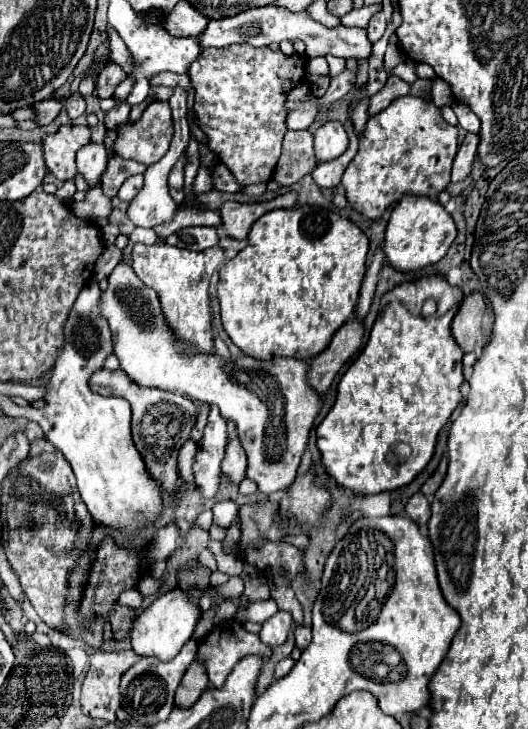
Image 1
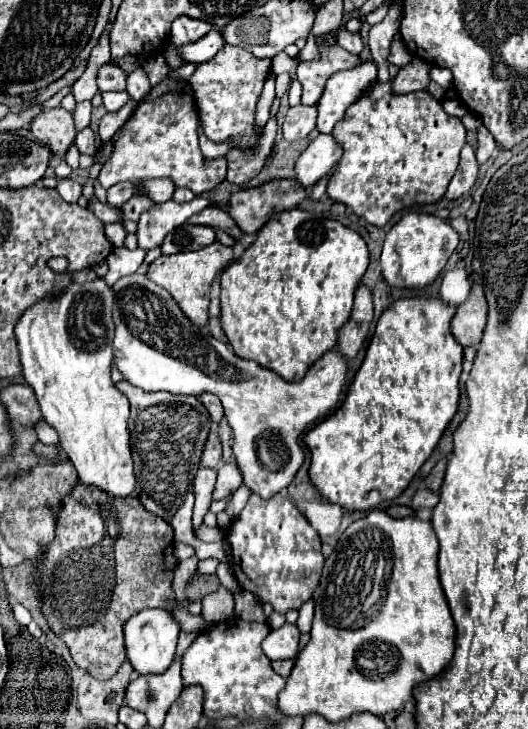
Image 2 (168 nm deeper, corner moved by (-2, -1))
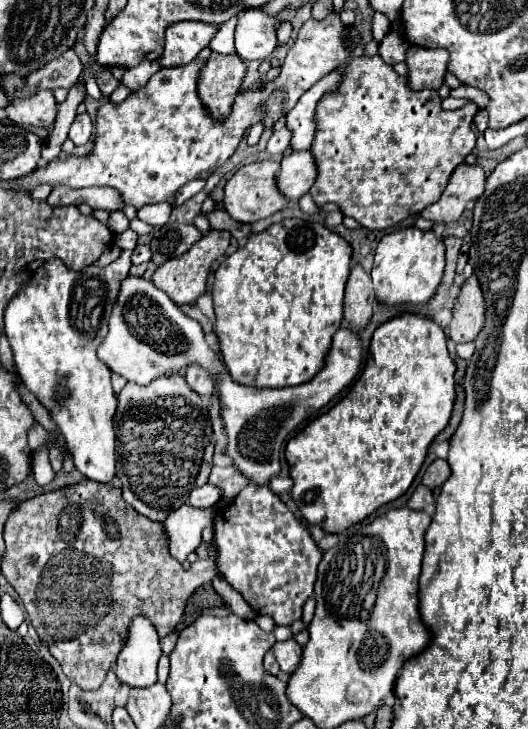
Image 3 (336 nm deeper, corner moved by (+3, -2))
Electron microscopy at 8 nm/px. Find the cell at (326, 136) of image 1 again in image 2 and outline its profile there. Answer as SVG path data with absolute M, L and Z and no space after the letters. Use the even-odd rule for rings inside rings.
M319 134L295 164L297 180L307 188L331 172L343 154L343 146L331 134Z

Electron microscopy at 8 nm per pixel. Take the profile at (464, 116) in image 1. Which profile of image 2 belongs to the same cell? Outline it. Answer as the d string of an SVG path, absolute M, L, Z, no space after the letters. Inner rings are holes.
M485 126L477 128L477 142L479 142L479 146L477 146L477 162L483 164L497 150L497 142L493 140L493 136L489 134L489 130Z

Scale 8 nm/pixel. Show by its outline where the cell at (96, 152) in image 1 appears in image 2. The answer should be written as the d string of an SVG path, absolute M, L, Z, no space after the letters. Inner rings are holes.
M85 128L77 134L77 140L75 140L75 146L79 148L81 154L89 154L89 156L95 156L99 152L99 146L95 142L95 134L91 128Z

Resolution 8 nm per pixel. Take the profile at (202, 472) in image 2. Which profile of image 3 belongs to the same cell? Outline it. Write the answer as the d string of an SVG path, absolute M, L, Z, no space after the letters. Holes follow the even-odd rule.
M228 465L228 467L214 467L208 481L222 491L218 505L223 505L225 501L234 499L248 485L248 479L232 465Z

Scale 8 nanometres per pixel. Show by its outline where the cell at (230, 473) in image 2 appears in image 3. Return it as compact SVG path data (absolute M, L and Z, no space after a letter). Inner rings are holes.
M192 489L188 503L192 507L198 507L198 509L214 507L218 503L218 499L220 499L220 493L222 491L218 491L218 489Z

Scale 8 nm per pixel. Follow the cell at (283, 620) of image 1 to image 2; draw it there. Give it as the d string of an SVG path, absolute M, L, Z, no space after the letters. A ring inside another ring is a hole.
M285 622L281 628L271 630L267 638L263 640L263 652L271 660L285 660L297 656L297 644L299 644L299 628L295 624Z

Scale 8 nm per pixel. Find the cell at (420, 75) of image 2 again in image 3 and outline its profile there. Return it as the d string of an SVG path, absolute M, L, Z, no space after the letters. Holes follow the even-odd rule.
M410 47L406 55L408 63L408 81L416 91L422 89L438 89L444 83L444 75L448 73L448 51L446 49L424 49Z

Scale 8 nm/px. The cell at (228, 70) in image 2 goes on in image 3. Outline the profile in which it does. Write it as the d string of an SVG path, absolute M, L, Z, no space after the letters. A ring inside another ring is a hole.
M236 53L210 55L198 79L198 93L214 119L228 117L232 99L236 97L236 91L240 91L244 75L246 75L246 65L240 61Z

